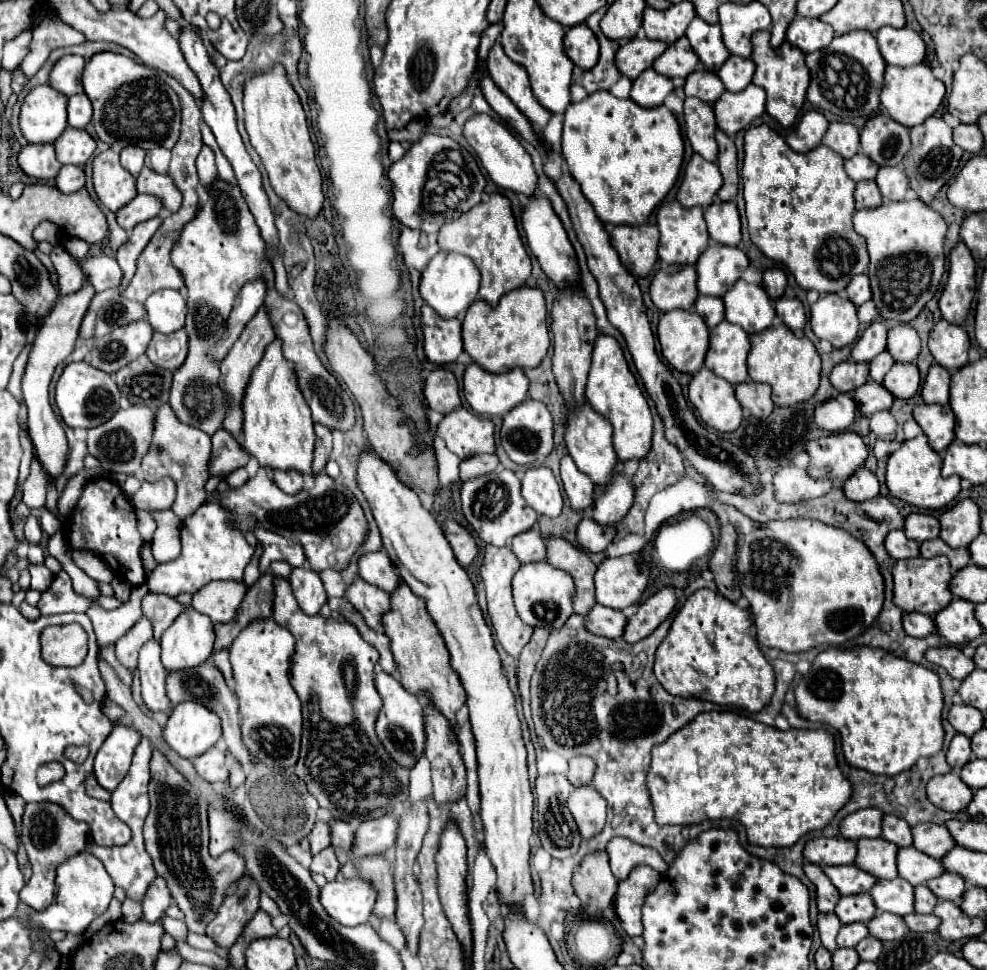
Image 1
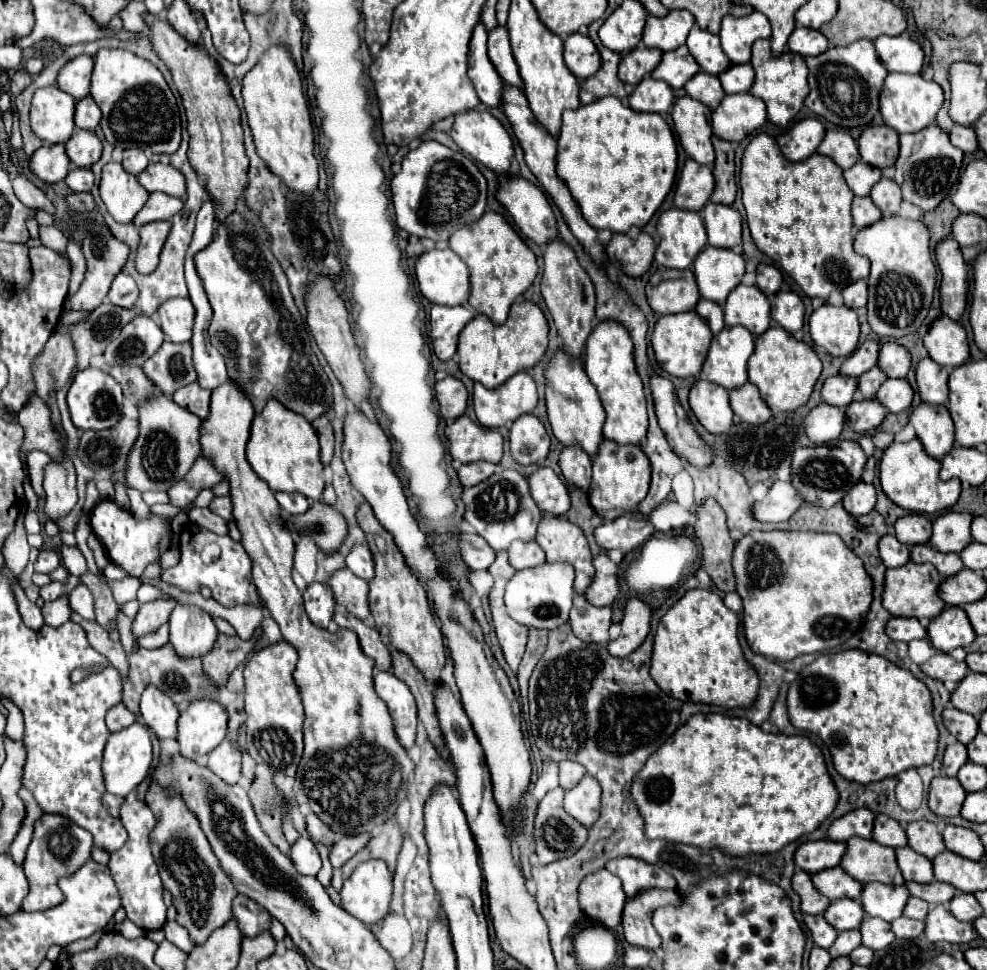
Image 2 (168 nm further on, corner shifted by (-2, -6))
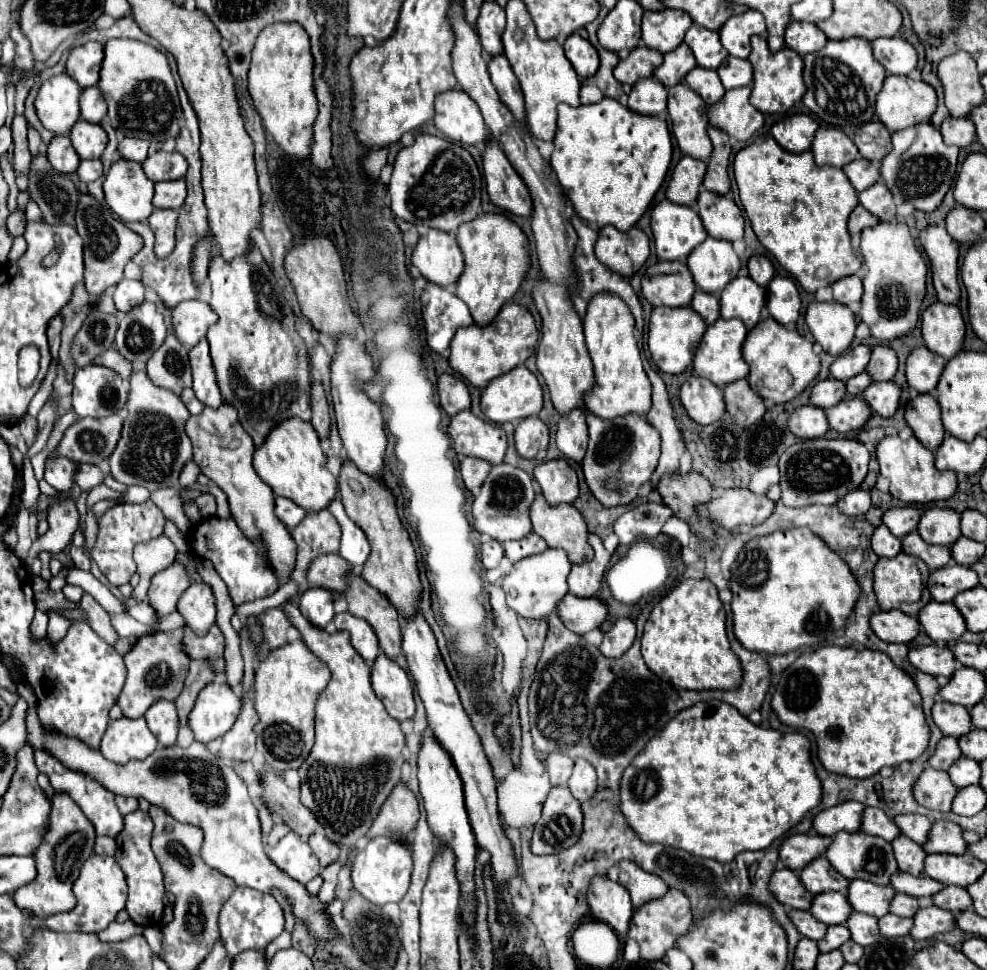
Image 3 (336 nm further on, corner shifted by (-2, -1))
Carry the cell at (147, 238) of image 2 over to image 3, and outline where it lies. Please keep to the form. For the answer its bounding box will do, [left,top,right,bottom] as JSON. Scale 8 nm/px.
[148,210,178,258]

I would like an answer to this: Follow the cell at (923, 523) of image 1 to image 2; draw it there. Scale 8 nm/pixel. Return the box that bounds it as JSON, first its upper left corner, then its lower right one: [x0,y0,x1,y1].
[894,513,932,545]

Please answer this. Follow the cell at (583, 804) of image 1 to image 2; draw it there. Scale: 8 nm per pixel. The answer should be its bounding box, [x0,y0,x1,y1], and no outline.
[564,775,600,827]

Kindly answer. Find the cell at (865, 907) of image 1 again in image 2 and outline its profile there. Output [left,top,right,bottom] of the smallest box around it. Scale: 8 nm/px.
[824,899,864,931]

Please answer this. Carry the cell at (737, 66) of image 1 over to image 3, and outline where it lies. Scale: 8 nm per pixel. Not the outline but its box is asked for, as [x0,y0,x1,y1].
[716,56,752,90]

